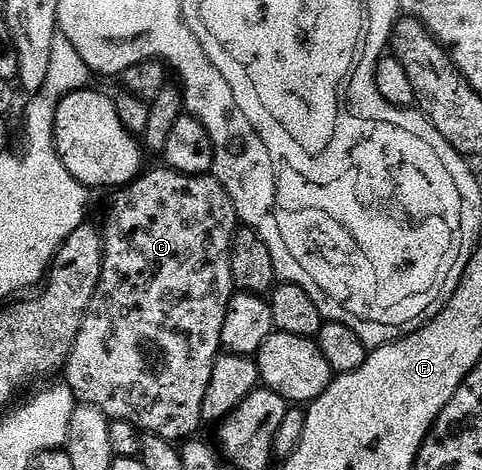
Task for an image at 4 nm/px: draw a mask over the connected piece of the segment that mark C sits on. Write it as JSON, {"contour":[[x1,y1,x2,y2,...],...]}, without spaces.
{"contour":[[166,166,156,172,144,171,138,179,131,181,122,190,114,193,115,201,101,223,103,234,103,269,97,290,83,315,71,352,65,365,65,383,71,387,79,404,100,408,111,420,124,420,144,433,160,436,172,442,183,442,194,437,199,424,204,423,203,403,205,390,209,390,209,378,213,374,215,359,221,355,221,326,225,326,225,314,236,291,231,273,231,240,235,236,237,217,235,207,221,182,214,175,187,176]]}

